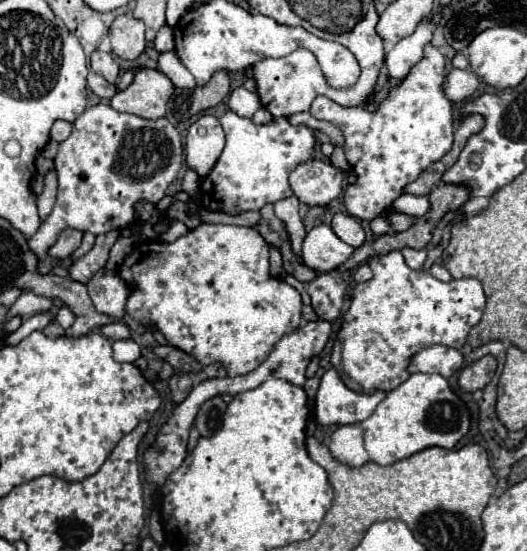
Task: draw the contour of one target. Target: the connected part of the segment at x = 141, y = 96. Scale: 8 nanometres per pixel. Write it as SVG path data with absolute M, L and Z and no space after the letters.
M136 70L132 84L114 94L108 102L118 112L136 114L148 120L158 120L166 114L166 104L172 96L172 82L158 70Z

